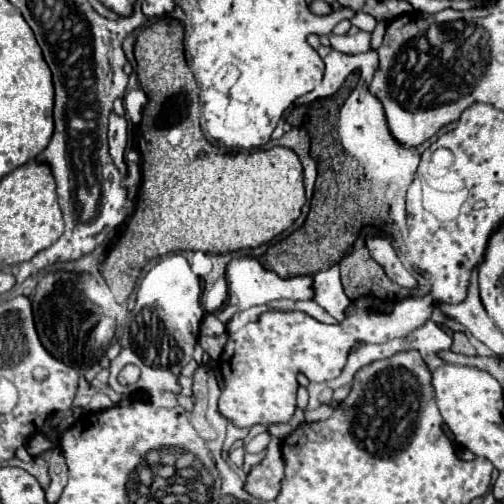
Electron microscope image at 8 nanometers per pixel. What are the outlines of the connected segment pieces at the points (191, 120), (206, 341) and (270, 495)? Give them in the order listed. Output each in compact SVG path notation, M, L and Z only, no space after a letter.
M155 22L147 26L135 42L137 76L149 98L143 108L143 136L149 142L149 154L141 162L143 182L131 218L127 220L125 234L113 246L101 264L101 274L111 288L117 302L127 302L143 266L163 254L181 250L201 250L211 254L227 254L252 249L266 244L285 232L301 214L306 203L303 188L303 166L297 154L289 148L275 146L271 150L255 152L221 152L205 136L201 136L197 108L191 106L191 92L195 90L193 74L183 54L183 28L169 22Z
M221 334L221 336L201 336L201 338L199 338L199 344L203 346L203 350L205 350L216 363L219 362L219 356L221 356L221 352L223 352L225 342L227 342L227 334Z
M271 438L271 446L267 448L267 456L259 466L255 466L249 472L245 490L259 500L265 500L265 502L275 500L281 490L281 480L283 480L281 440Z

